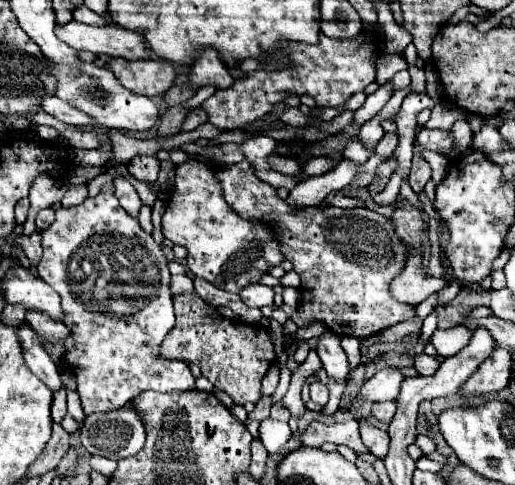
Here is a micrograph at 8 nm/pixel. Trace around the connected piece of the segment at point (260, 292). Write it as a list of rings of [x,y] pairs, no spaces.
[[[257,284],[257,286],[245,286],[245,290],[241,290],[241,300],[251,306],[251,308],[263,308],[263,306],[273,306],[273,288]]]

